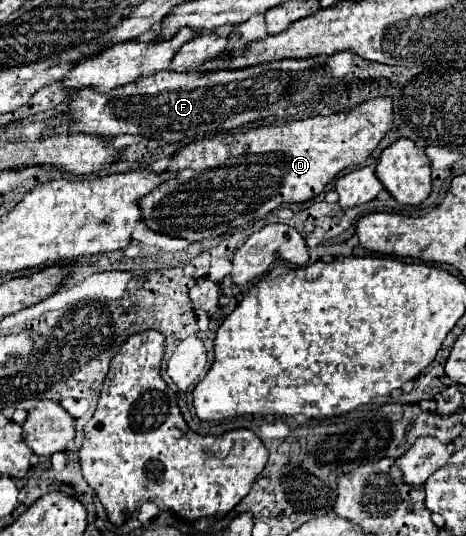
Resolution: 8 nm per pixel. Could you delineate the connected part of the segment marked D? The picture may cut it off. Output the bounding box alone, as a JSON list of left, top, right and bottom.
[139,95,393,241]

